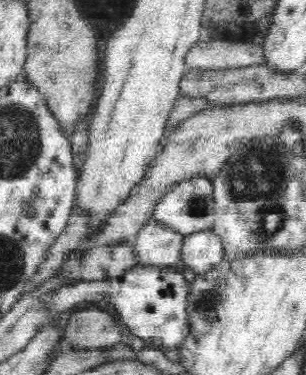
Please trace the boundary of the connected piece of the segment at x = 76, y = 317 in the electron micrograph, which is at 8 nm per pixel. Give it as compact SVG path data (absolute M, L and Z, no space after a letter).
M102 305L72 313L59 347L98 350L121 343L122 328L116 325L115 317Z

